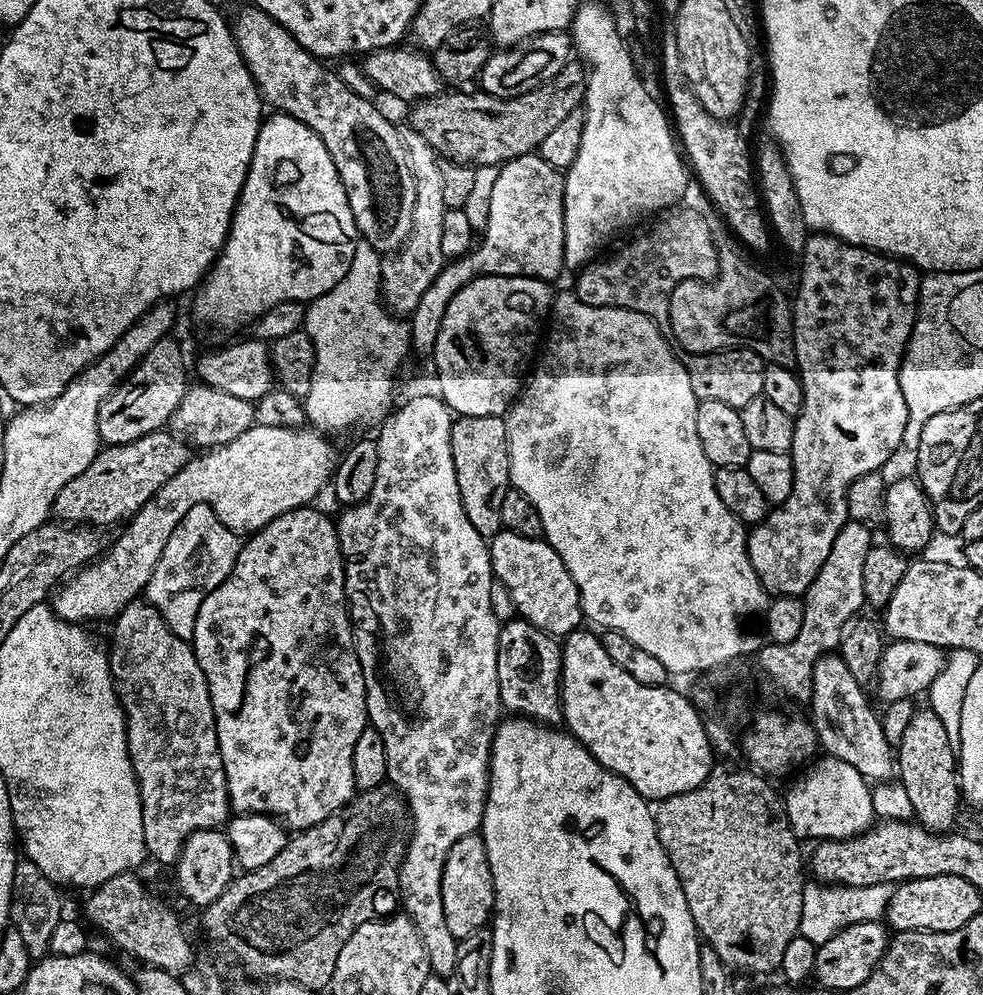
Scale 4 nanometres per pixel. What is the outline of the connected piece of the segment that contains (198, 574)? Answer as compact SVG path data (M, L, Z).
M199 504L186 510L186 518L174 526L146 589L148 603L160 612L174 634L191 641L198 606L234 570L241 547L241 537L226 527L210 506Z

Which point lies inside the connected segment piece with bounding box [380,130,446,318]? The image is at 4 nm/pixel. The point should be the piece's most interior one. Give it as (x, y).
(404, 275)

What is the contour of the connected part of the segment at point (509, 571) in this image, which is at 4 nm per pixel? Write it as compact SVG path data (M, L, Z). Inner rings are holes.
M502 530L488 540L488 553L492 563L492 575L509 590L519 619L528 620L534 626L538 626L538 630L549 632L557 638L568 636L581 627L584 611L580 605L580 591L574 578L570 578L570 570L566 570L562 558L558 558L558 550L554 550L554 546L550 546L547 540L539 536L526 538L522 534Z

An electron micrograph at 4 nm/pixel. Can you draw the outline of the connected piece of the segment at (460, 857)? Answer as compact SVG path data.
M478 834L458 838L454 846L450 846L450 854L446 854L446 866L442 866L442 911L446 914L446 927L454 934L457 941L474 934L474 930L485 927L494 911L492 902L492 875L490 862L486 858L484 840Z

